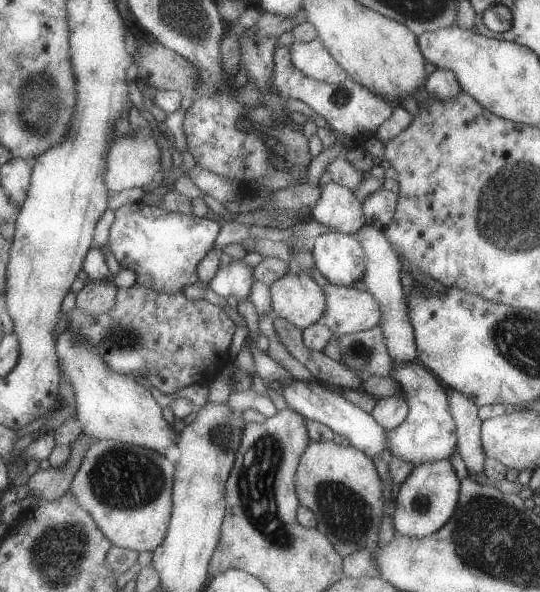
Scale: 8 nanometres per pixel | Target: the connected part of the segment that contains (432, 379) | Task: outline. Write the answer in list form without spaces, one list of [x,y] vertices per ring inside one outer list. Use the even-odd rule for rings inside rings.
[[[418,360],[412,363],[393,362],[389,377],[395,378],[409,405],[408,417],[395,430],[387,429],[389,457],[399,456],[415,465],[439,460],[449,460],[457,448],[456,424],[449,410],[447,388]]]

